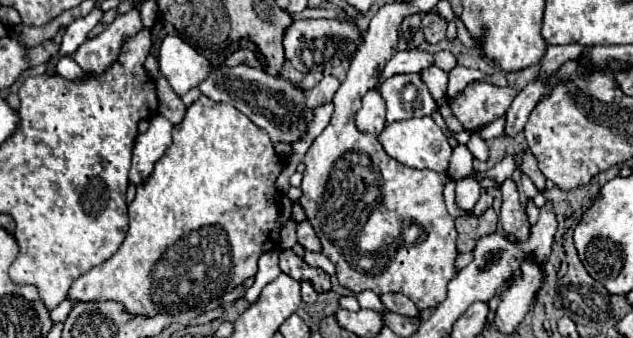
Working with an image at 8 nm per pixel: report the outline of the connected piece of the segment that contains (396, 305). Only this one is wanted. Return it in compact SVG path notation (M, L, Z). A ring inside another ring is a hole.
M381 294L381 304L391 310L391 312L397 312L397 314L403 314L403 316L411 316L415 318L419 314L417 306L403 294Z

